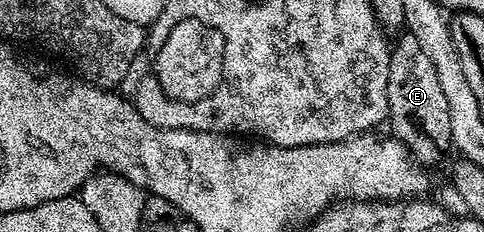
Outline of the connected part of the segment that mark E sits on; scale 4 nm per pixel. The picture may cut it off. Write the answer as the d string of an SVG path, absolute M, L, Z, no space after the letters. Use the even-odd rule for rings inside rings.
M403 34L398 41L395 39L390 50L388 106L389 131L394 139L401 140L411 156L419 161L438 160L446 151L451 151L451 115L443 87L440 86L431 58L428 58L416 38L409 34Z

